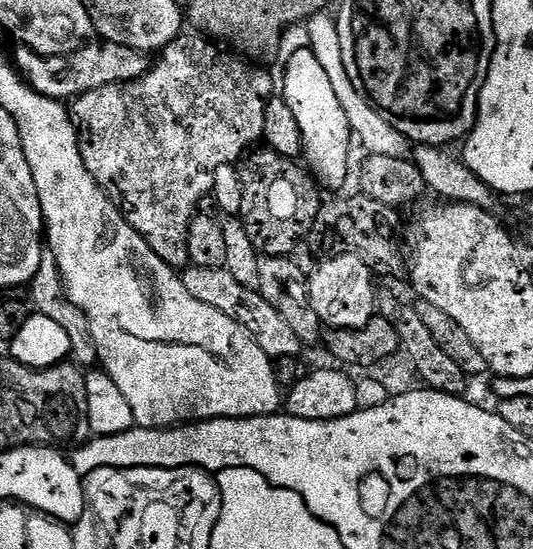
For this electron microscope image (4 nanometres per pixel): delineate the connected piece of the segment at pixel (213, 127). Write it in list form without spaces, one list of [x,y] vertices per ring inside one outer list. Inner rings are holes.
[[[193,31],[179,33],[175,41],[161,50],[160,57],[163,57],[163,61],[159,65],[157,62],[143,77],[137,77],[131,81],[120,81],[116,85],[100,87],[96,91],[88,91],[84,95],[80,95],[73,102],[72,116],[79,126],[84,127],[80,133],[82,158],[84,159],[84,167],[88,167],[92,179],[96,179],[99,187],[113,199],[114,204],[122,210],[122,214],[126,217],[126,222],[146,240],[148,247],[152,247],[152,251],[156,251],[156,255],[160,255],[160,259],[164,259],[164,263],[168,263],[175,271],[181,271],[190,265],[190,256],[188,255],[190,221],[198,212],[198,204],[211,196],[216,171],[220,171],[220,167],[225,165],[241,162],[247,150],[254,147],[249,147],[249,145],[263,140],[264,111],[268,107],[271,97],[275,96],[276,81],[275,78],[273,81],[266,74],[269,72],[265,68],[219,47],[215,42],[203,37],[201,33]]]

